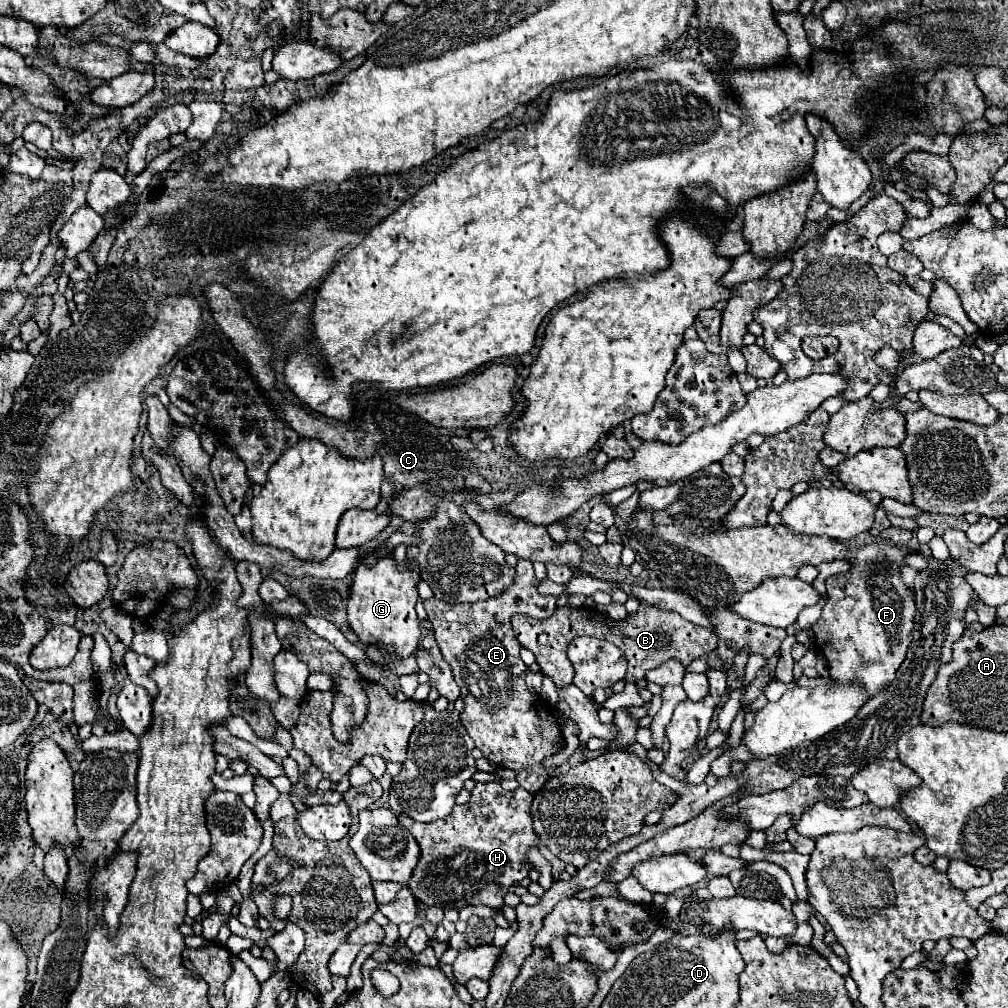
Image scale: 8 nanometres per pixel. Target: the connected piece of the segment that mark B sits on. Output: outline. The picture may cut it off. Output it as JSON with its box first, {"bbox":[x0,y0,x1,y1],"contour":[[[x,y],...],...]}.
{"bbox":[512,607,714,687],"contour":[[[556,607],[556,611],[548,619],[532,619],[528,615],[514,615],[512,627],[516,639],[522,647],[530,649],[536,655],[536,663],[540,671],[556,683],[556,687],[568,687],[574,679],[574,669],[570,659],[566,657],[568,643],[582,633],[590,633],[592,637],[606,639],[616,647],[624,649],[628,659],[626,681],[640,681],[650,667],[658,667],[658,663],[666,659],[680,659],[684,665],[690,665],[694,659],[714,651],[714,633],[704,627],[694,627],[694,623],[674,615],[674,611],[654,611],[654,607],[638,607],[634,615],[628,615],[624,621],[614,621],[608,615],[586,609],[586,607]]]}

